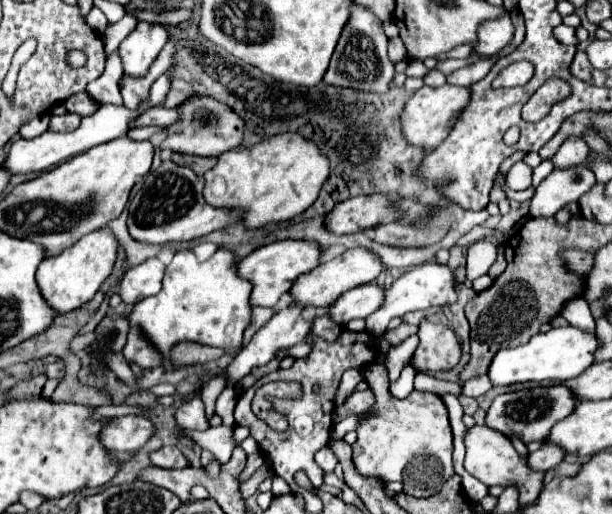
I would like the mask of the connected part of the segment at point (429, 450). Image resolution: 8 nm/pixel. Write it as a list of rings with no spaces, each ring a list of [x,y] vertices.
[[[369,364],[363,370],[363,376],[367,380],[367,384],[373,388],[377,402],[369,410],[369,412],[375,412],[375,418],[363,422],[357,428],[357,442],[353,444],[353,464],[355,464],[355,468],[359,470],[361,476],[367,476],[367,478],[381,478],[385,482],[397,480],[397,482],[403,484],[403,492],[411,494],[415,498],[429,498],[429,496],[437,494],[441,490],[441,486],[455,474],[453,460],[451,460],[453,430],[451,430],[451,424],[449,424],[449,414],[447,414],[447,408],[445,408],[443,400],[437,394],[415,392],[415,390],[405,400],[389,396],[389,392],[387,392],[387,368],[385,366]]]

